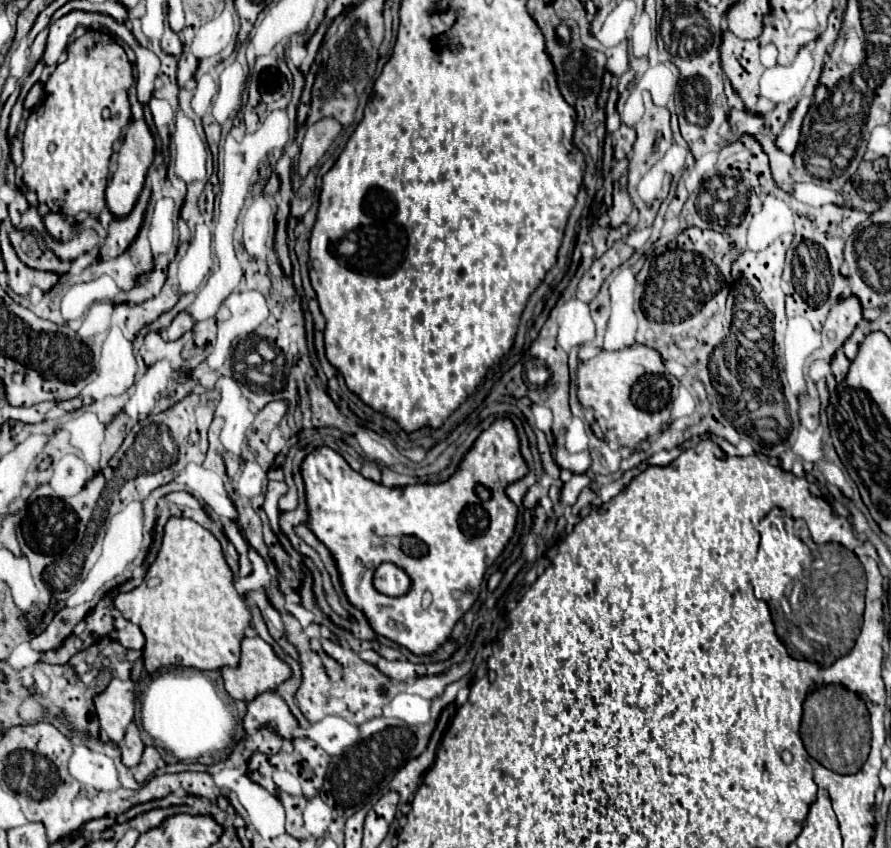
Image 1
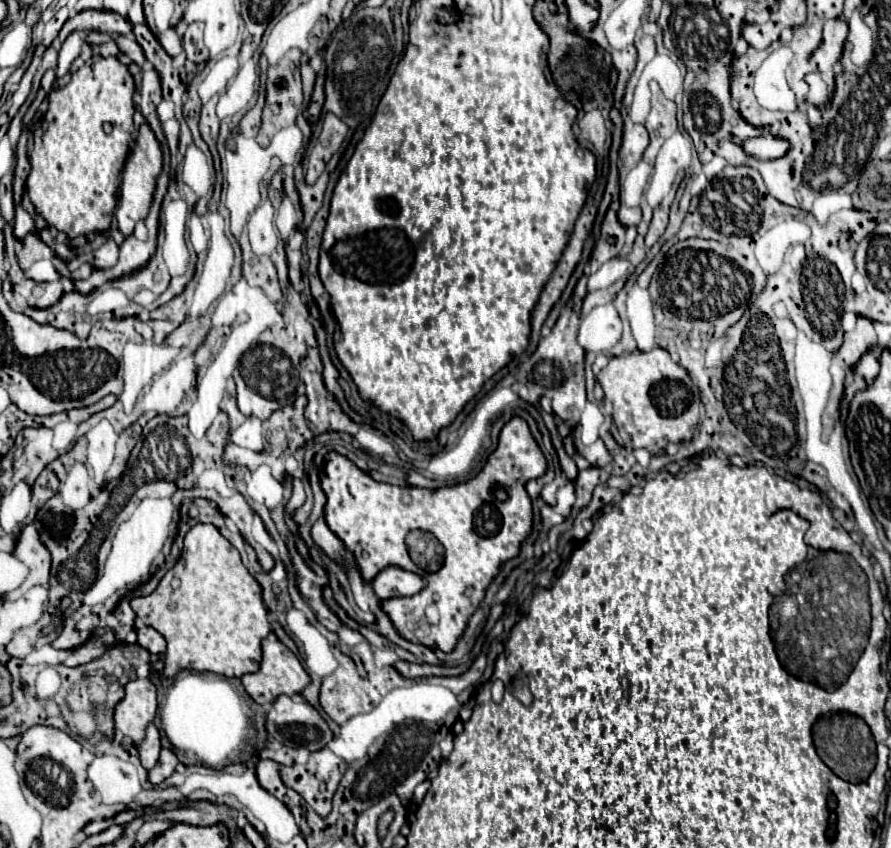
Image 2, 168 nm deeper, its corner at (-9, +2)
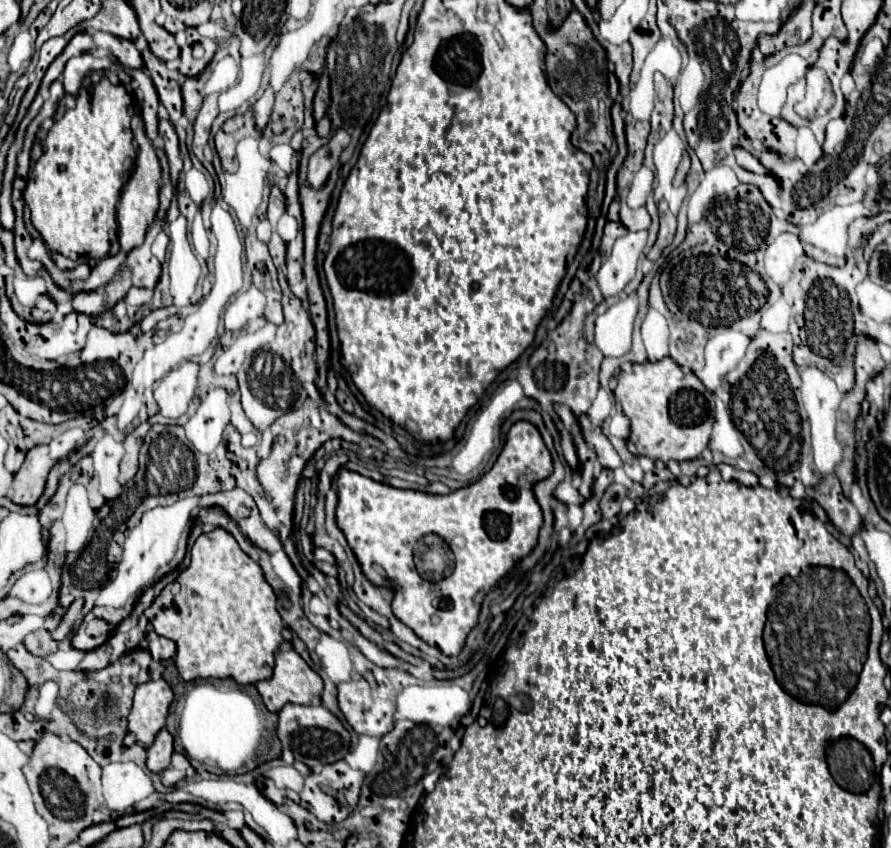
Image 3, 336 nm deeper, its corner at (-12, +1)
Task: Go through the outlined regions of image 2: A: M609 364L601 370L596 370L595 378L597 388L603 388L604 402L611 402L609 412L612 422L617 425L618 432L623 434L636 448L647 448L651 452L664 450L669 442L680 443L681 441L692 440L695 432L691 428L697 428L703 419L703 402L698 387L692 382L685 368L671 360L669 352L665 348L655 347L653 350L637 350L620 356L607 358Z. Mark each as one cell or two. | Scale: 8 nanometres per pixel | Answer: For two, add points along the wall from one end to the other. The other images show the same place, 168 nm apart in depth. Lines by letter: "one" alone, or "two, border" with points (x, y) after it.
A: one

